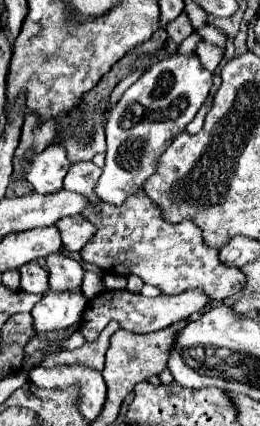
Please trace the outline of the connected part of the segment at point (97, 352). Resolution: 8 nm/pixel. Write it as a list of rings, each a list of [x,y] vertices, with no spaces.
[[[110,323],[106,325],[106,329],[100,333],[98,341],[94,343],[84,343],[80,349],[74,351],[62,351],[56,355],[50,355],[42,365],[44,367],[52,367],[52,365],[70,365],[70,363],[86,363],[98,371],[104,369],[104,355],[108,349],[108,341],[112,337],[112,333],[116,333],[120,327],[118,323]]]

